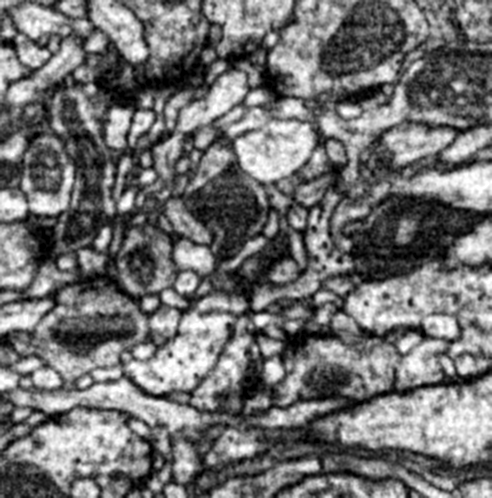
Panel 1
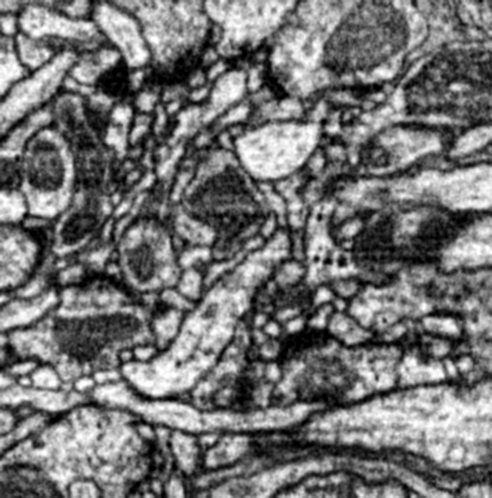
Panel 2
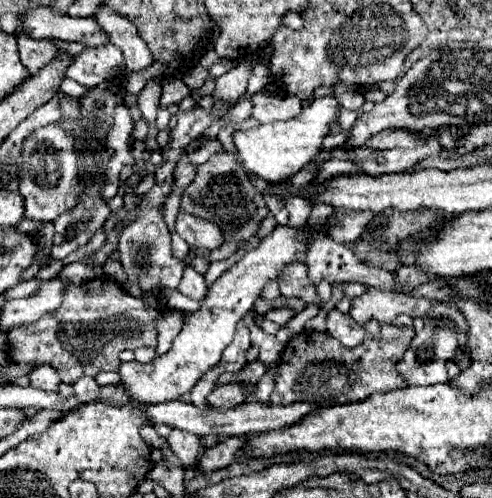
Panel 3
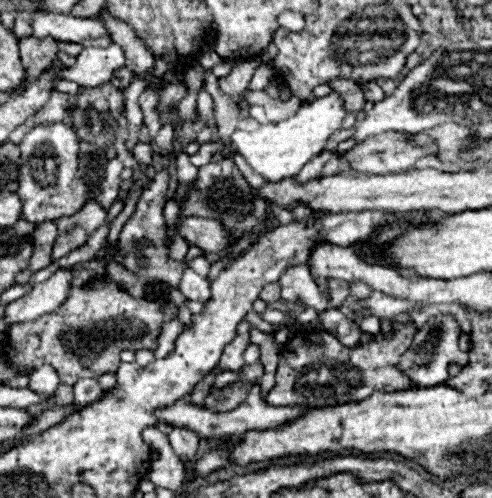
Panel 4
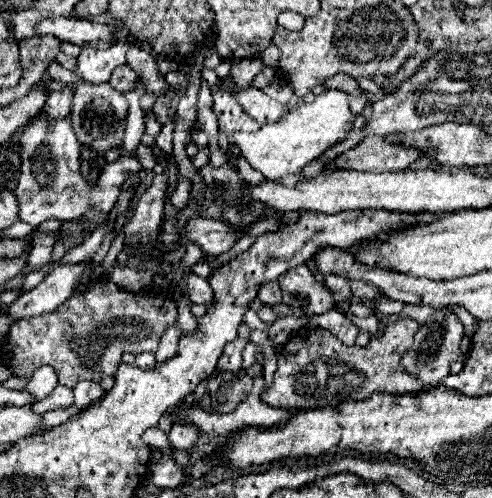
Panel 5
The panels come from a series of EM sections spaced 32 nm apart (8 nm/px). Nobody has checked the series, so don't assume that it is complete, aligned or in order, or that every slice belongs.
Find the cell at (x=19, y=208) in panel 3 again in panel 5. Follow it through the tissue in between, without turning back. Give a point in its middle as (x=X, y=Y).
(x=0, y=210)

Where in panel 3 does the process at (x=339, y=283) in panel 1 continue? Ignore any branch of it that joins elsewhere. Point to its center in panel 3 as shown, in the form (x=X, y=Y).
(x=352, y=290)

